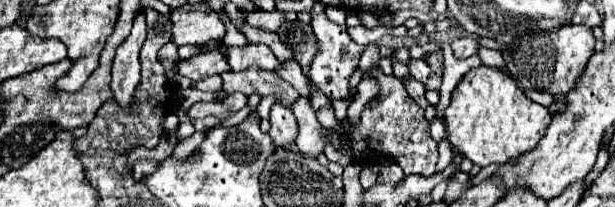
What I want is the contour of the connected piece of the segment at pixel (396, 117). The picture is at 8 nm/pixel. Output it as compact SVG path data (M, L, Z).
M373 67L367 75L375 77L381 85L379 105L361 113L361 125L353 133L345 133L345 129L339 129L339 133L343 135L341 149L335 149L333 145L325 147L327 159L345 167L345 163L359 161L363 157L371 159L375 155L387 155L393 157L405 173L431 175L437 165L437 141L429 133L429 121L425 119L423 109L409 97L403 81L399 81L395 75L383 75L379 67Z

